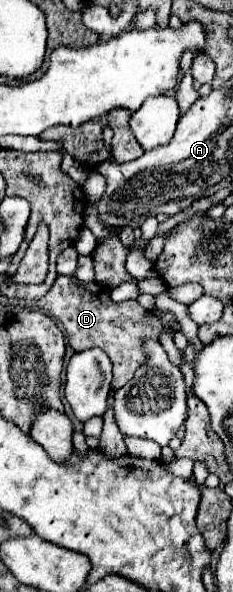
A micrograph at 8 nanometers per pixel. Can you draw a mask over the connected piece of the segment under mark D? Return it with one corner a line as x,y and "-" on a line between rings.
57,275
49,293
41,301
35,301
35,303
41,303
39,309
45,309
49,315
53,315
55,319
59,319
63,323
69,345
77,353
85,351
89,347
99,347
109,355
109,359
113,361
111,387
119,389
145,363
143,343
149,339
159,341
159,335
161,335
165,323
151,311
145,311
137,301
113,303
109,293
111,293
111,289
105,285
99,285
99,283
81,285
79,281
75,281
75,277

